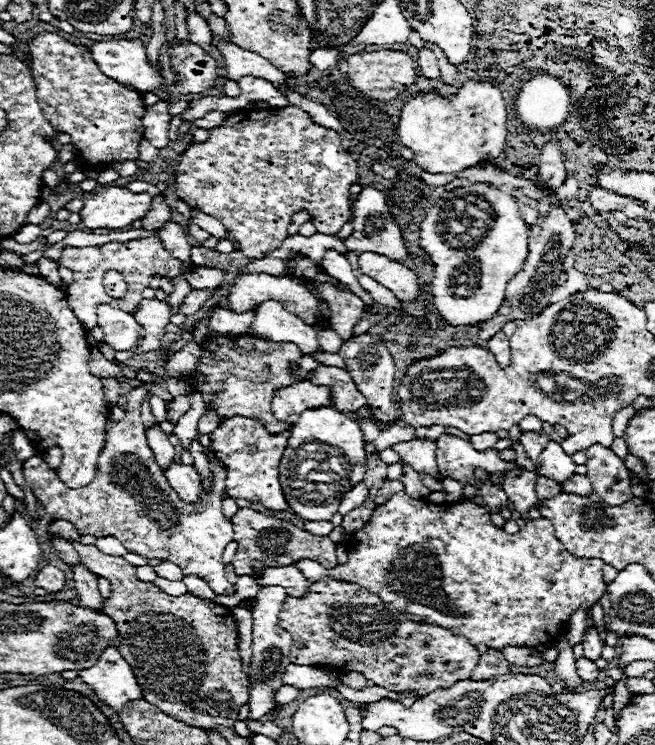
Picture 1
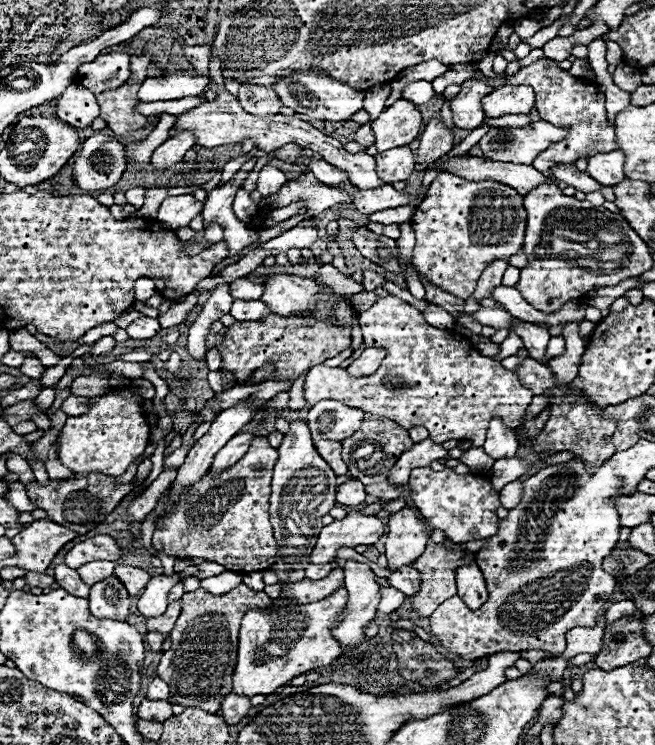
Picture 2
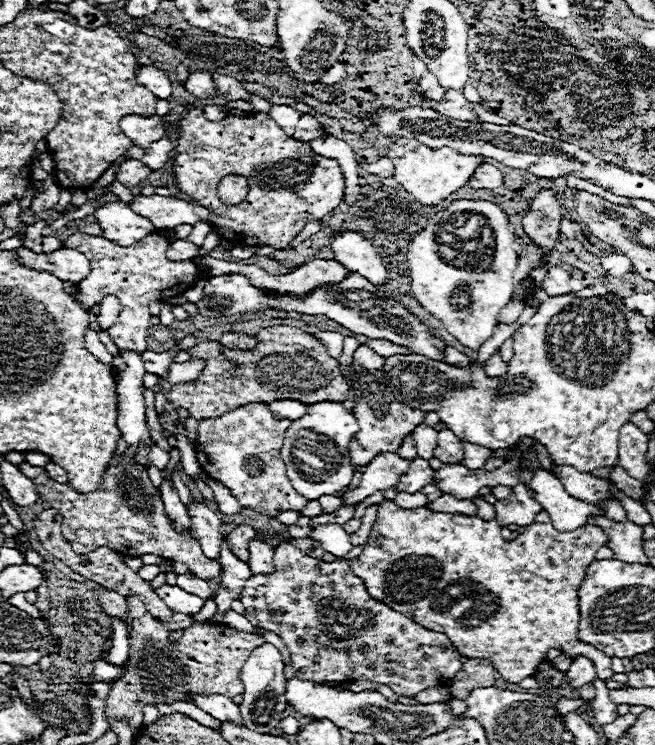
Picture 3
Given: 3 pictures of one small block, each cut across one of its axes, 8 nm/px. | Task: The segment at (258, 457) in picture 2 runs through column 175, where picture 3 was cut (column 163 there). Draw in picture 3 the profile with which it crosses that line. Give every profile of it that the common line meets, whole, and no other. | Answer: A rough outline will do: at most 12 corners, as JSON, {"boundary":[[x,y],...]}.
{"boundary":[[114,456],[88,494],[18,468],[64,516],[74,552],[158,554],[210,580],[222,566],[174,532],[146,466]]}

